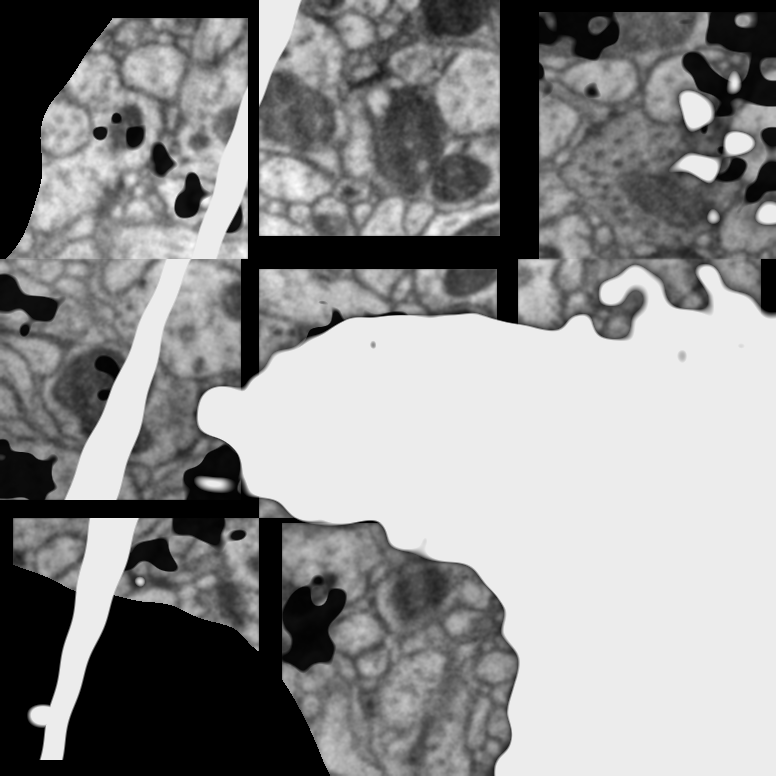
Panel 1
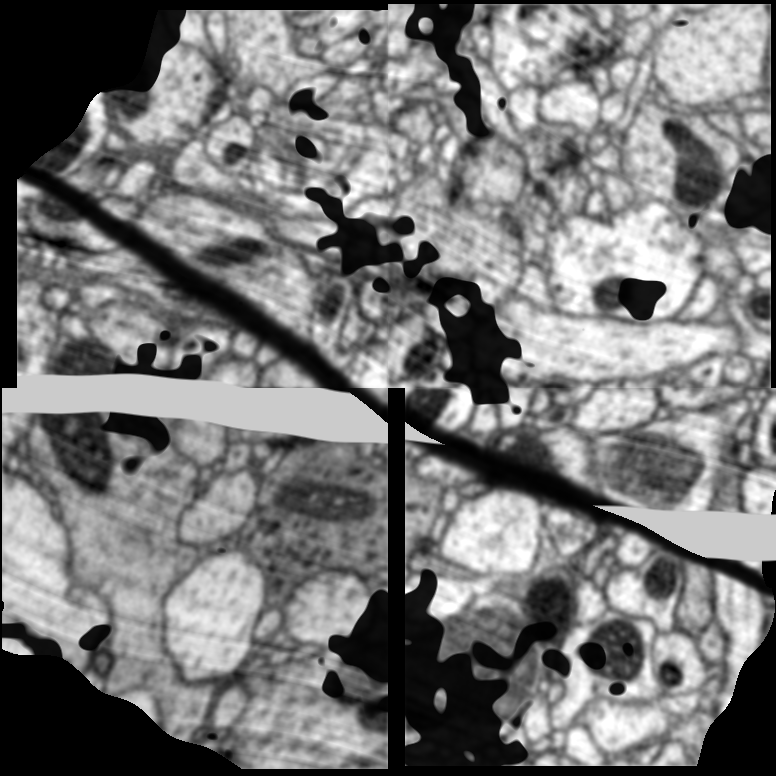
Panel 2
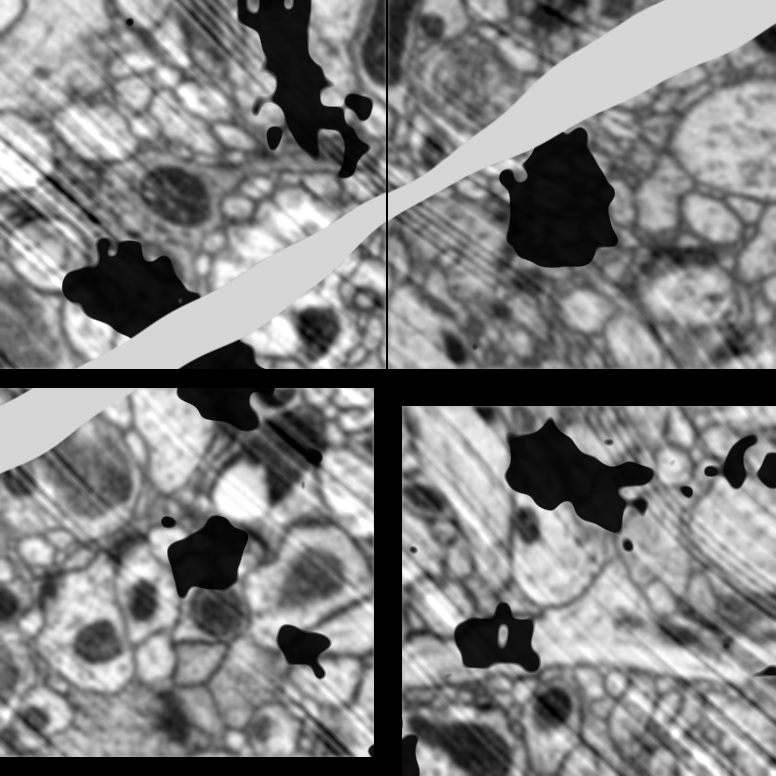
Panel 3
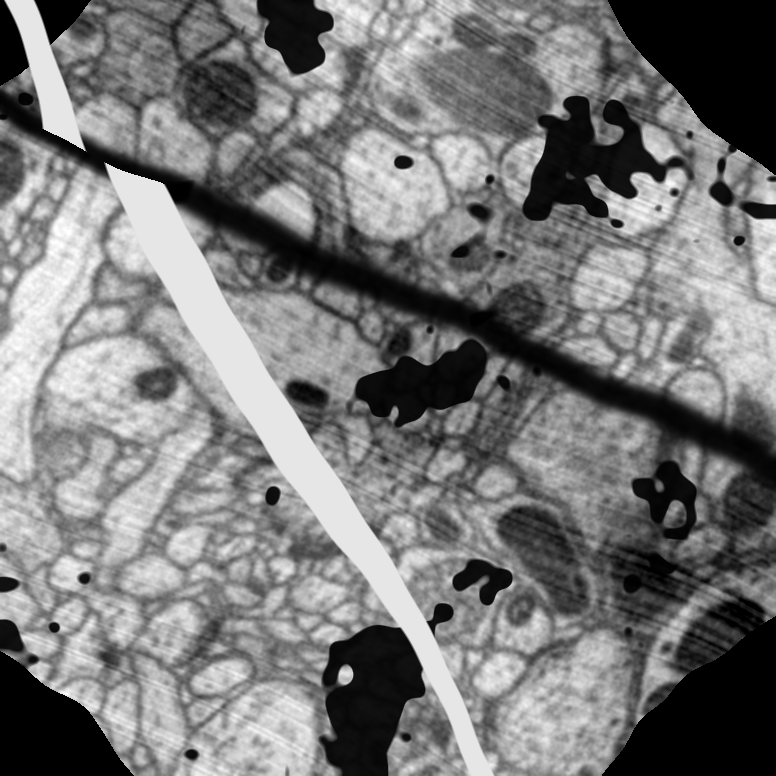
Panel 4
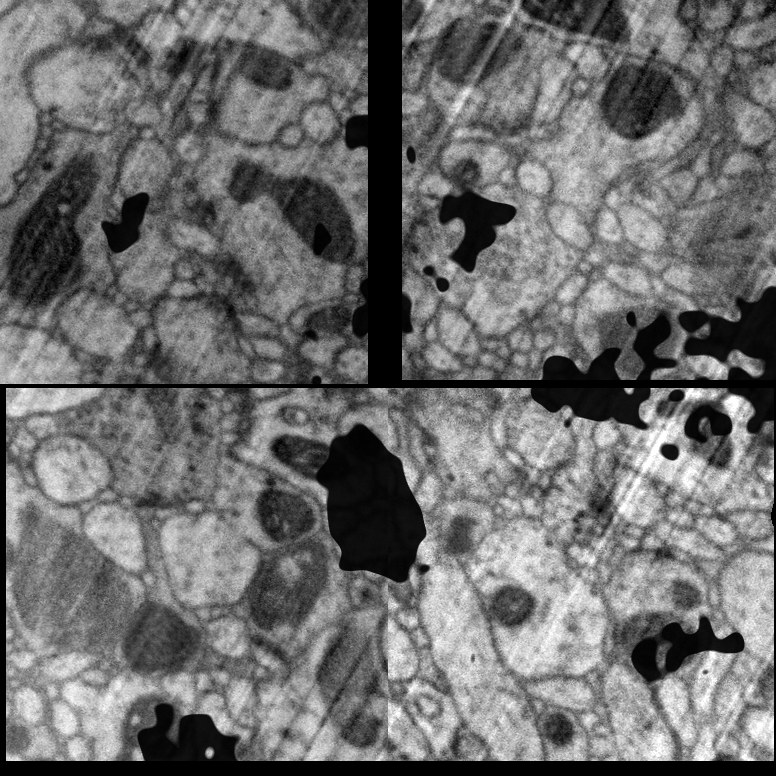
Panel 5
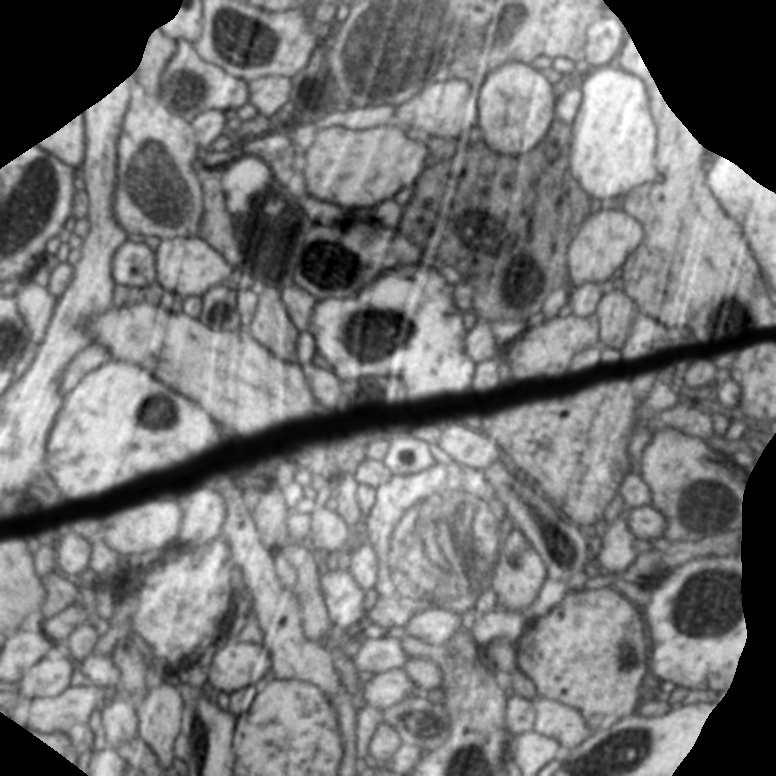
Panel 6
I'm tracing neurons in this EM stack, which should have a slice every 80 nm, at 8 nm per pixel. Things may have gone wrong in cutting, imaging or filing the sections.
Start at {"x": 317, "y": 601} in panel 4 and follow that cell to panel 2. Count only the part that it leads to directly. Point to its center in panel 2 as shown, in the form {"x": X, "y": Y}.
{"x": 415, "y": 120}

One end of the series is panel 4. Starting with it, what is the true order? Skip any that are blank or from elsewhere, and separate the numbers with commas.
4, 3, 6, 2, 1, 5

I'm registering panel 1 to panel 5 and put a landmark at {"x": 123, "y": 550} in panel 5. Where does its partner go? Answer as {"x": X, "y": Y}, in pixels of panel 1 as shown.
{"x": 585, "y": 74}

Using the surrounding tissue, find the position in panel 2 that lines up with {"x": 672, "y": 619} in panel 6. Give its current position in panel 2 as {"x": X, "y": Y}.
{"x": 85, "y": 125}

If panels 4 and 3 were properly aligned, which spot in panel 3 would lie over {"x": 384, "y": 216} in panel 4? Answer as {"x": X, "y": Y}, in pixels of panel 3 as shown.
{"x": 191, "y": 419}

